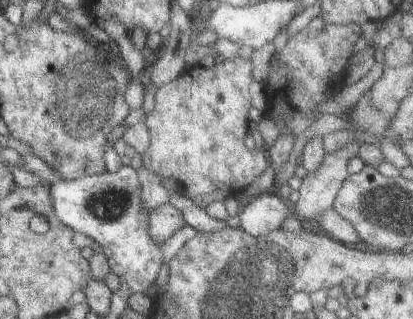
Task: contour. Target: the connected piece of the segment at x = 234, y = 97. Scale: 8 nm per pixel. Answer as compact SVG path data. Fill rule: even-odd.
M239 56L232 57L232 59L224 59L222 63L213 64L209 68L203 68L202 65L194 64L192 68L186 68L178 77L164 83L164 85L156 89L154 107L152 107L152 110L148 111L143 118L144 127L146 127L146 130L149 133L149 143L148 147L146 147L141 154L142 166L146 167L149 171L152 171L155 175L158 175L160 179L170 178L177 181L180 193L185 197L188 197L188 199L190 199L199 209L204 209L213 201L222 202L230 196L239 196L243 188L260 176L269 165L265 149L246 149L243 145L244 135L248 132L246 128L248 109L251 107L248 93L248 85L253 81L251 70L251 61L249 59L242 59Z

